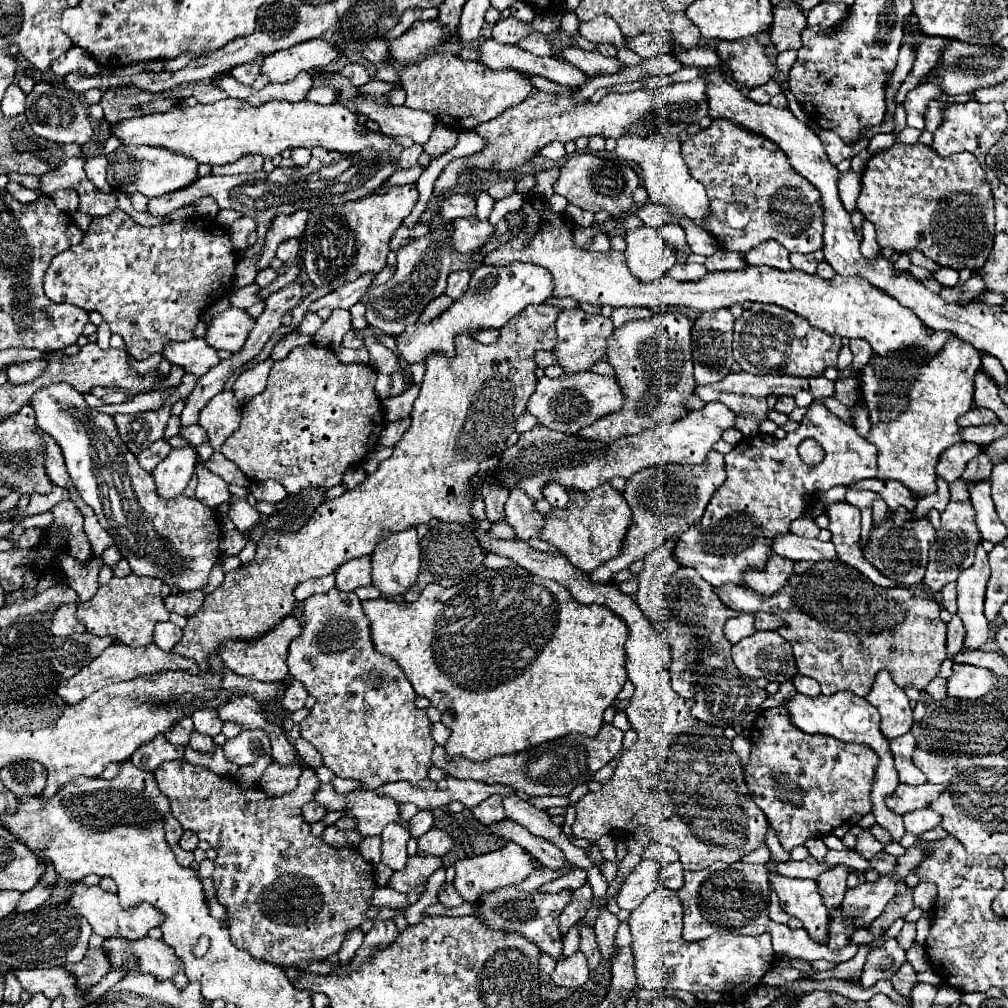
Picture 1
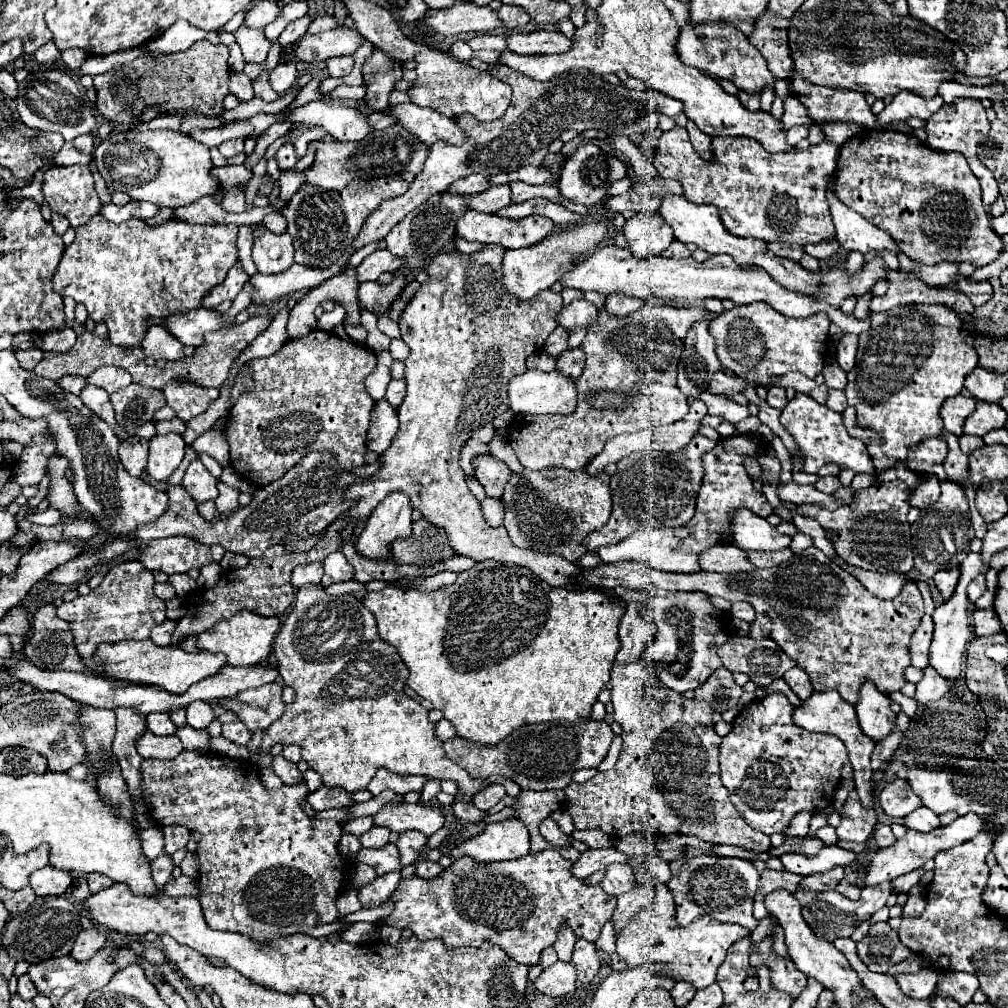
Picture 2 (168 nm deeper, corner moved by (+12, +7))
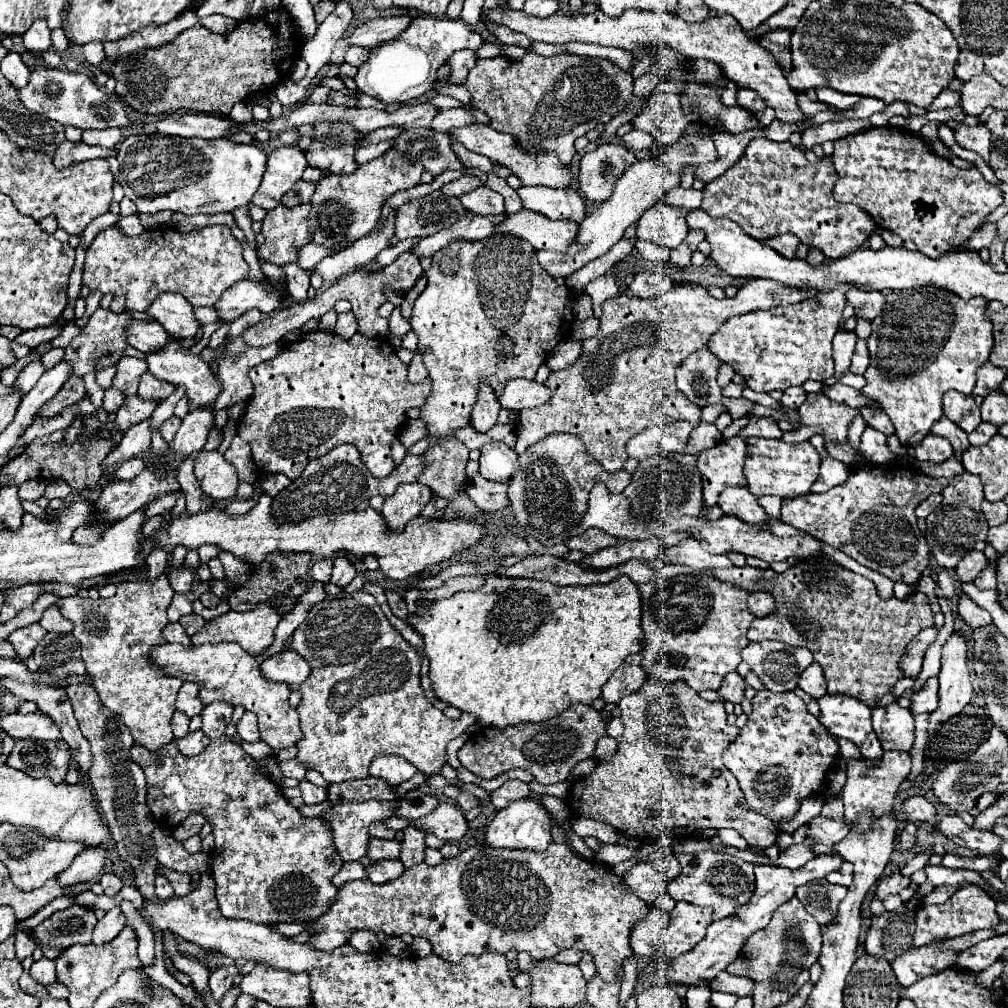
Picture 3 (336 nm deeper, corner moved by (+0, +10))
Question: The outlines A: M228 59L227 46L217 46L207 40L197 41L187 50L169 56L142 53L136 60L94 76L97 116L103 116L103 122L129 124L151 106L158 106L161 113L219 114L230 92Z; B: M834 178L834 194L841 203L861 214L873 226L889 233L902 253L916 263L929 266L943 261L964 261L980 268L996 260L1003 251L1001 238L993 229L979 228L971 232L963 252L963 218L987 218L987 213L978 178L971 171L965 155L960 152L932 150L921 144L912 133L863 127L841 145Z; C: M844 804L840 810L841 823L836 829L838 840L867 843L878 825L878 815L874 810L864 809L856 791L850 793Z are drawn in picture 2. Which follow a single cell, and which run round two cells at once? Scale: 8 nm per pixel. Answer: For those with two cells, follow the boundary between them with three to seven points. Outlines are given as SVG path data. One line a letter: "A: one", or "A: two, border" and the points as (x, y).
A: one
B: one
C: one

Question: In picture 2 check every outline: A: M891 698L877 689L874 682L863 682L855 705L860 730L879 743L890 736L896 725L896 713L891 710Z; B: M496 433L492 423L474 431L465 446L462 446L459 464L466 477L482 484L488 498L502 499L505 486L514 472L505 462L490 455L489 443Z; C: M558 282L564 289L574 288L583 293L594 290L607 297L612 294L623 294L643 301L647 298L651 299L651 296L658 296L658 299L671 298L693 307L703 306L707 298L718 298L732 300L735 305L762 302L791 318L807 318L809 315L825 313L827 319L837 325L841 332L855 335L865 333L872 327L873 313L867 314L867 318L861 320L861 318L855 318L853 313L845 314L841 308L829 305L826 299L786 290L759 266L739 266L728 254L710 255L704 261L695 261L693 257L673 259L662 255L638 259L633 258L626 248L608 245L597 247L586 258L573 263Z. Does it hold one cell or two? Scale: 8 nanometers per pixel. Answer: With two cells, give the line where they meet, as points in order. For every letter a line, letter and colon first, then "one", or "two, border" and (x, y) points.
A: one
B: two, border (489, 455), (480, 455), (472, 462), (476, 478)
C: one

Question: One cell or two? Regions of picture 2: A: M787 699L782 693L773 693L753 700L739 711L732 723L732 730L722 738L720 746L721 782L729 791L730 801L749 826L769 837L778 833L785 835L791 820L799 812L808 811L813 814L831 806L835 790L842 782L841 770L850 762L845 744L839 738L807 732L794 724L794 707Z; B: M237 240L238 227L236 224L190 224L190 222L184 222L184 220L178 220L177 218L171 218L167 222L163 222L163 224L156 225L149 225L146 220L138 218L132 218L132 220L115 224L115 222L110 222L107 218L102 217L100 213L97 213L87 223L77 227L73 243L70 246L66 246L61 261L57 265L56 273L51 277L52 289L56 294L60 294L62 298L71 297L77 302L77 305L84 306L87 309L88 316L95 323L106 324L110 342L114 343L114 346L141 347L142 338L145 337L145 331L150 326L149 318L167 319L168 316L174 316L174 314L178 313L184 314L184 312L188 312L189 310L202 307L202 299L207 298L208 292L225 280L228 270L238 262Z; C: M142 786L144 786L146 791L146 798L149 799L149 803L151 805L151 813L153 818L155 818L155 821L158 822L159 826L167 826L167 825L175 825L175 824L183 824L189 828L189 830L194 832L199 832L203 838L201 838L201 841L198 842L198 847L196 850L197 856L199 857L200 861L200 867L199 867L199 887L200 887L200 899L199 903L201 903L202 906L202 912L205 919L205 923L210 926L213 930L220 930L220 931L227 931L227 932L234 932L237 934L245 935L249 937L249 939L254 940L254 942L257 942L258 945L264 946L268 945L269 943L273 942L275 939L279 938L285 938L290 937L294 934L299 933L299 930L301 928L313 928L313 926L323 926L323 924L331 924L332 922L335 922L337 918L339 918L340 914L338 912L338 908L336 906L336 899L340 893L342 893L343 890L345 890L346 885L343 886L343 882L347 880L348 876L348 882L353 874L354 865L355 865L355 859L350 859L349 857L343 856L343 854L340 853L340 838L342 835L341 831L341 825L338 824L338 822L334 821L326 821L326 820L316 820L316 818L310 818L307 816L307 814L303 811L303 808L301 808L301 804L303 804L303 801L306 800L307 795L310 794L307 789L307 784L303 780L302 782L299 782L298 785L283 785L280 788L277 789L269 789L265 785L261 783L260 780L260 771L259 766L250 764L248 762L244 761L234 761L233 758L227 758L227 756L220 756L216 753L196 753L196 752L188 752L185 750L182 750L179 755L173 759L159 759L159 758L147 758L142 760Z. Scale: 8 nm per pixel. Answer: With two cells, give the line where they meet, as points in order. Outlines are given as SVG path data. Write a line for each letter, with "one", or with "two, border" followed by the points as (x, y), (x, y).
A: one
B: one
C: one

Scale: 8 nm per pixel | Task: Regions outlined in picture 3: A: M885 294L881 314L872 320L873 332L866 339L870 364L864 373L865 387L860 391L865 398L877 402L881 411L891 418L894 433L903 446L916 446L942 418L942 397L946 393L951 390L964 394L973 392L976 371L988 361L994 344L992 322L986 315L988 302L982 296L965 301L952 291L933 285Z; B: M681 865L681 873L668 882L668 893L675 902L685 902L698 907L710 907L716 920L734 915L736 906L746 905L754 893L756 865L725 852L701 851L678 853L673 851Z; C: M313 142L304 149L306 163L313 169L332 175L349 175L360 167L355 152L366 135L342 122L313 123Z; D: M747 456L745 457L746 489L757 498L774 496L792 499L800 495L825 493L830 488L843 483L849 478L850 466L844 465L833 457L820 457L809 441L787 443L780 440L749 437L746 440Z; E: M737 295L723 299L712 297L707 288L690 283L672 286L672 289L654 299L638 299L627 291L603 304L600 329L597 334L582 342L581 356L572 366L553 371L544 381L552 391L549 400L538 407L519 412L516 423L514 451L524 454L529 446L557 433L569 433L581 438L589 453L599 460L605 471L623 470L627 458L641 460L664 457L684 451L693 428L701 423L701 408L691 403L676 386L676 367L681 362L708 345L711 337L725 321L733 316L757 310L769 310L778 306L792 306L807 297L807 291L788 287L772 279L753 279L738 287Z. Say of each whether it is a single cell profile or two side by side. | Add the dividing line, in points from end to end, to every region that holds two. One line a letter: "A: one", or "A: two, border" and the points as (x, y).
A: one
B: one
C: one
D: two, border (822, 458), (819, 462), (818, 474), (811, 486), (811, 490)
E: two, border (693, 427), (678, 420), (662, 427), (646, 428), (626, 443), (629, 456)

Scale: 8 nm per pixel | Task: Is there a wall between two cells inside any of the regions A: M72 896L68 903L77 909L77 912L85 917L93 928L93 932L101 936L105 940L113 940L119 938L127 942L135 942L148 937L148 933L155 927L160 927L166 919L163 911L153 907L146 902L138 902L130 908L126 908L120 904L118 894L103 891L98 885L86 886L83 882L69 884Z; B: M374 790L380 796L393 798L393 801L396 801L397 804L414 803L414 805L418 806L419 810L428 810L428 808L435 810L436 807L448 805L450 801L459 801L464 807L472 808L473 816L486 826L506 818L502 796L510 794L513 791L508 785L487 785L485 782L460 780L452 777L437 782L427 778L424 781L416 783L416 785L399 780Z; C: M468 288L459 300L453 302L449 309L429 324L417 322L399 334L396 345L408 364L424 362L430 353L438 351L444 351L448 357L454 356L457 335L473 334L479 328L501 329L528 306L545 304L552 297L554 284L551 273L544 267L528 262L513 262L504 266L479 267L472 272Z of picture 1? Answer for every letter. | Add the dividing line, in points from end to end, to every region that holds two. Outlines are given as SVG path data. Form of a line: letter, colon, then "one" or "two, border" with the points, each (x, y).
A: one
B: two, border (501, 796), (497, 793), (491, 794), (472, 808)
C: one

